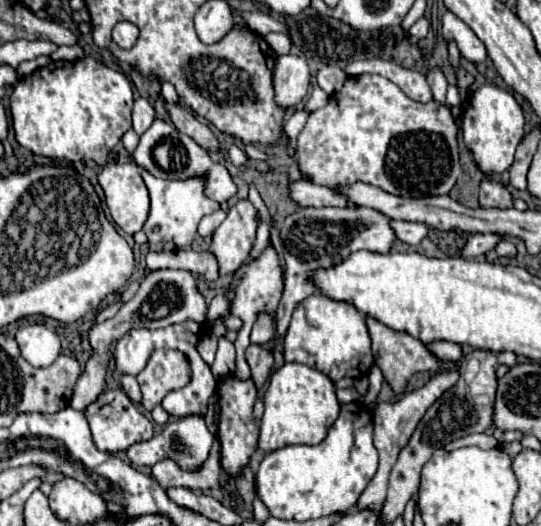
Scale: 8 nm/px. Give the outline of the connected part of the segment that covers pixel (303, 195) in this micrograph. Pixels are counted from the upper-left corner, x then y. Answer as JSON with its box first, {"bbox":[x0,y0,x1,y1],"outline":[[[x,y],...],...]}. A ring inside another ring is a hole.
{"bbox":[290,180,354,206],"outline":[[[296,180],[290,184],[290,196],[300,206],[354,206],[344,196],[338,196],[332,188],[312,184],[308,180]]]}

